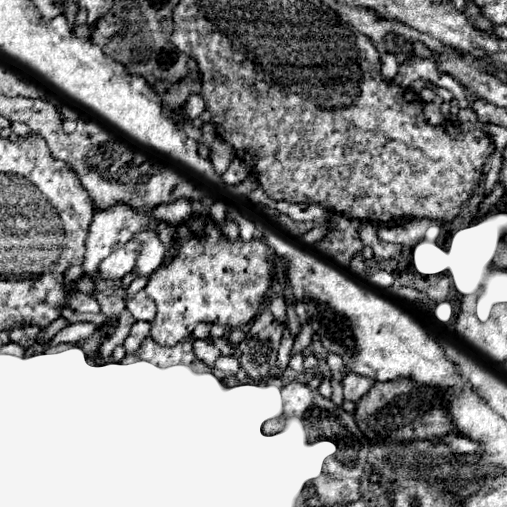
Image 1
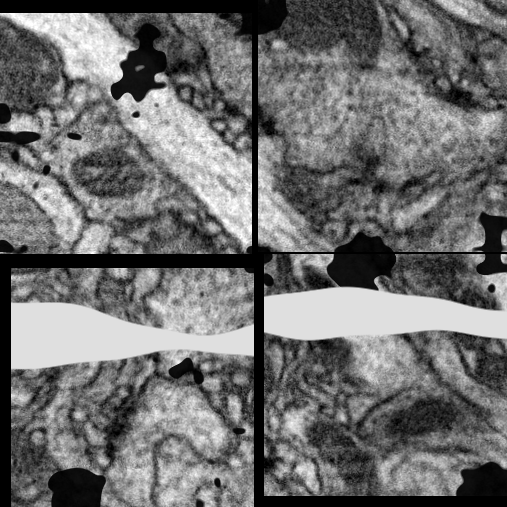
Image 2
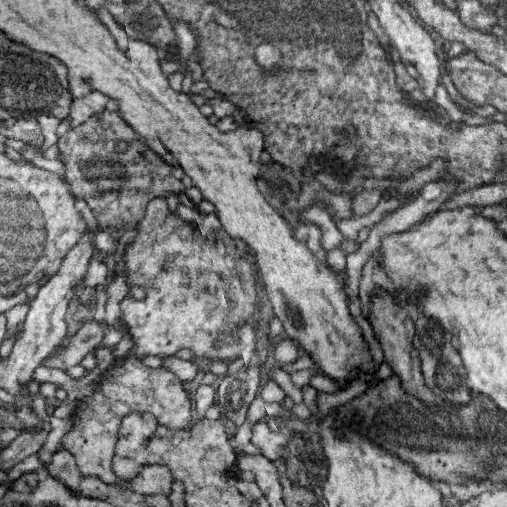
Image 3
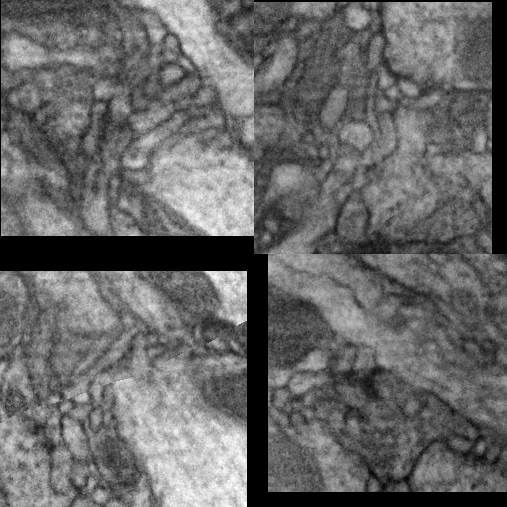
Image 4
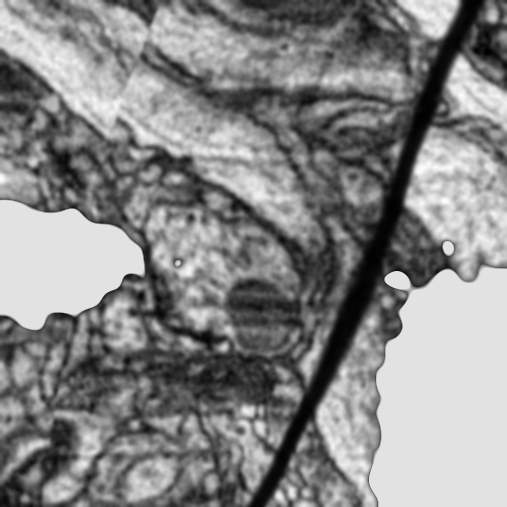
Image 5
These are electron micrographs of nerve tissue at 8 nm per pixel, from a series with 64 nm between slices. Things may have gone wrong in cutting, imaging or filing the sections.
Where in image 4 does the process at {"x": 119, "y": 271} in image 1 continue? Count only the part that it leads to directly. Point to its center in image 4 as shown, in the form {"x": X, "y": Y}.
{"x": 358, "y": 19}

